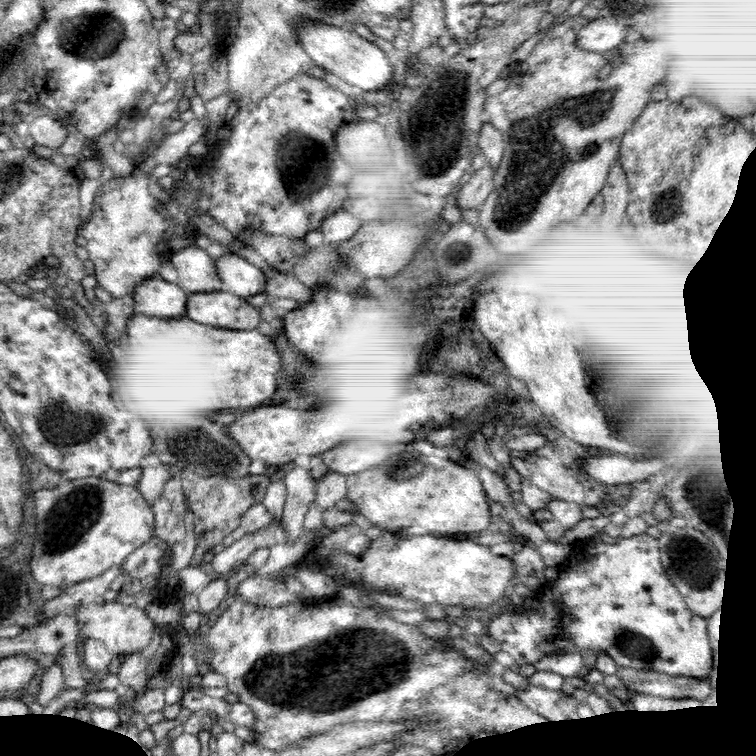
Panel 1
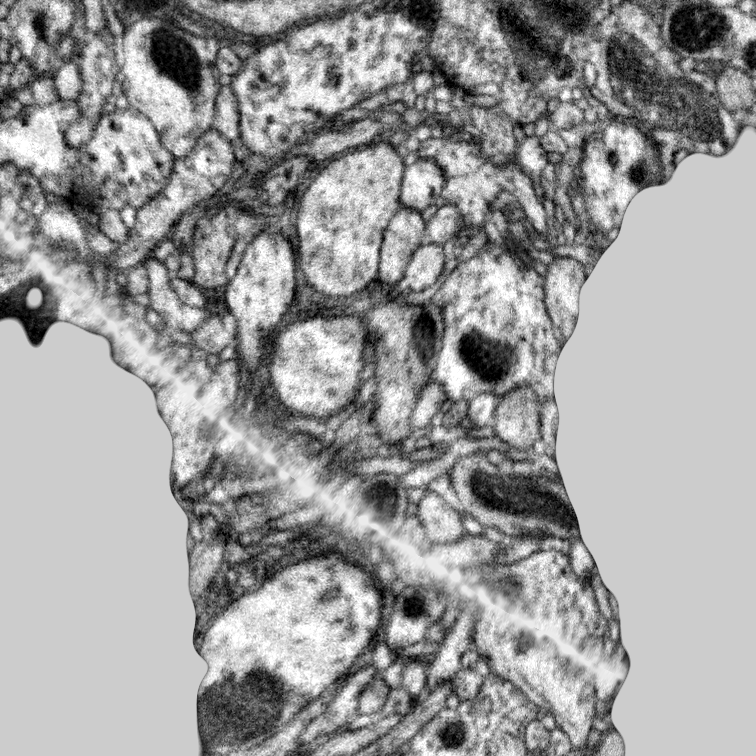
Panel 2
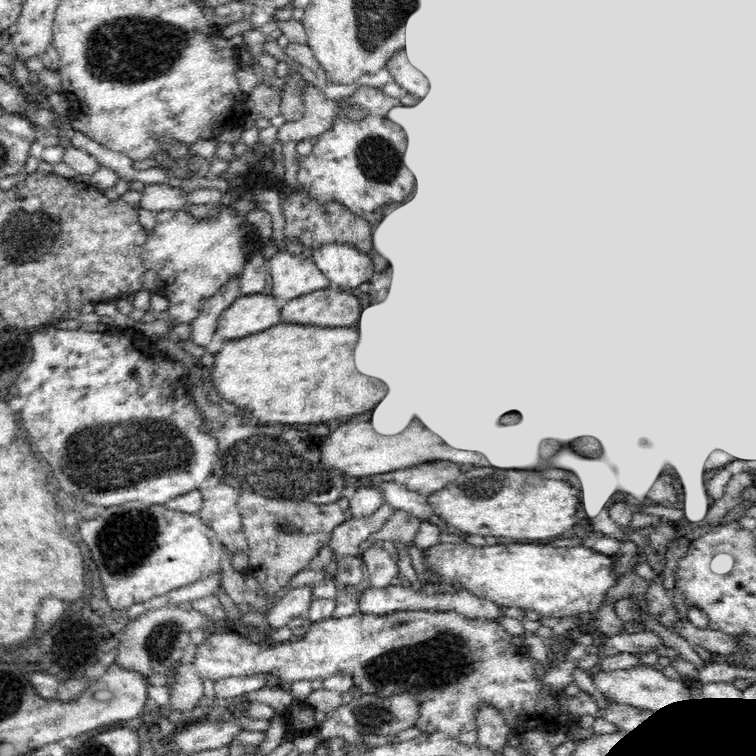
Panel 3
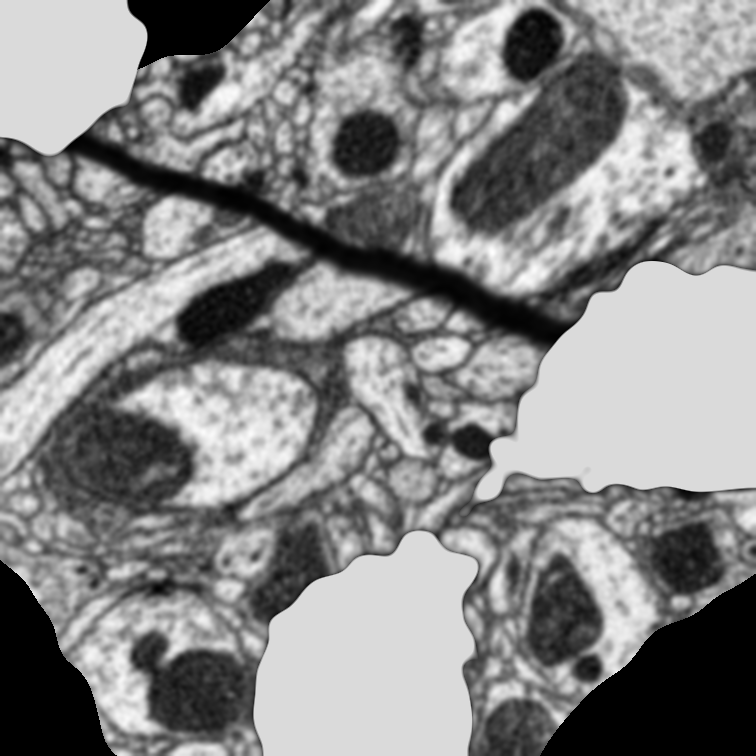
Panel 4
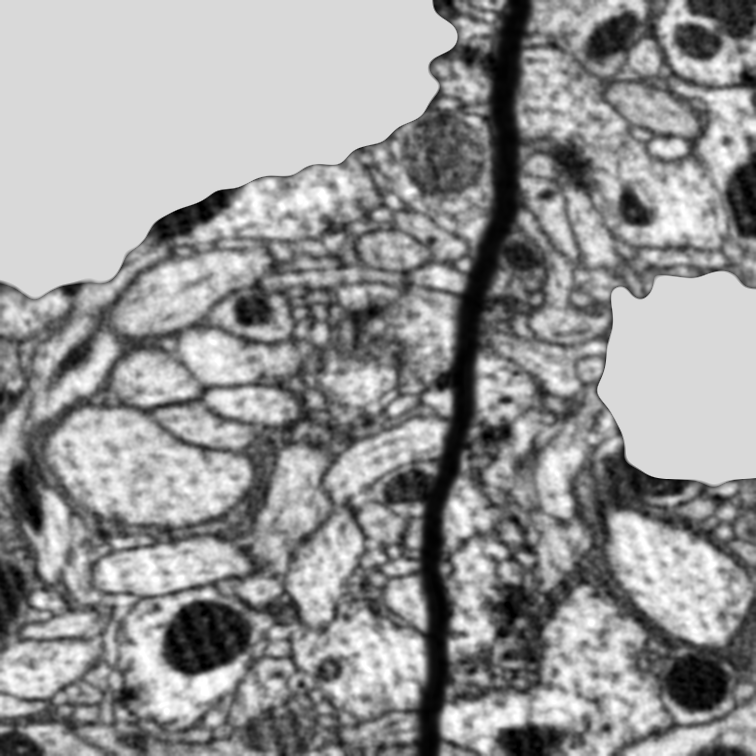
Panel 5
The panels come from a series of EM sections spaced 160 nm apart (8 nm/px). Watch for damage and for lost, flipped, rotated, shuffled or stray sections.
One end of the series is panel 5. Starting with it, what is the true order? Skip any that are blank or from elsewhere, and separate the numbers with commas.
5, 2, 1, 3, 4

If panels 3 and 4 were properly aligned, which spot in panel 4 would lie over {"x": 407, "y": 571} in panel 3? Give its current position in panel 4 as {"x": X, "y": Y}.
{"x": 238, "y": 162}

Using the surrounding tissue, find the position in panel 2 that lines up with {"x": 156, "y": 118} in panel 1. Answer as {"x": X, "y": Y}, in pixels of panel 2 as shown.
{"x": 566, "y": 213}

